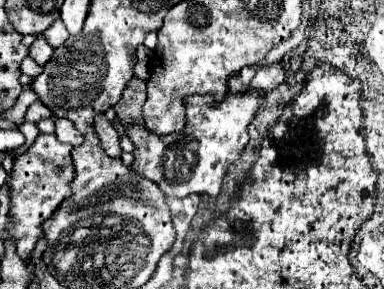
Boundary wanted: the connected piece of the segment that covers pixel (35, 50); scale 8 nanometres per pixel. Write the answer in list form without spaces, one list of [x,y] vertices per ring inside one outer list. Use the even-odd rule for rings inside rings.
[[[38,36],[34,42],[32,42],[32,46],[30,46],[30,56],[40,64],[40,66],[44,66],[46,62],[48,62],[48,58],[52,56],[52,46],[48,44],[48,40],[44,38],[44,36]]]

